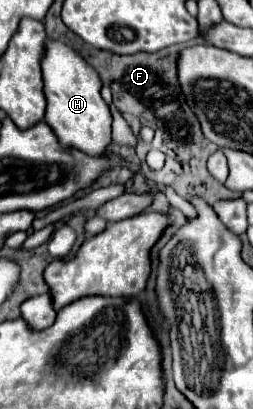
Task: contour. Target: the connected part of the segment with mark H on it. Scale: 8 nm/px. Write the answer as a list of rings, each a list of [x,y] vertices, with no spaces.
[[[46,41],[42,57],[42,79],[46,95],[46,117],[44,121],[54,129],[64,147],[76,147],[88,155],[100,155],[112,143],[112,117],[110,109],[100,97],[102,81],[94,67],[64,43]]]

